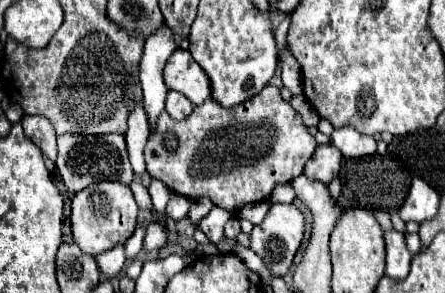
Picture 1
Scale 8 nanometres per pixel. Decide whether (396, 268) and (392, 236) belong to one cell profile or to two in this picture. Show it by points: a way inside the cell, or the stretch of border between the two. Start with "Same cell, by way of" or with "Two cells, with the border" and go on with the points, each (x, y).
Same cell, by way of (392, 253)

